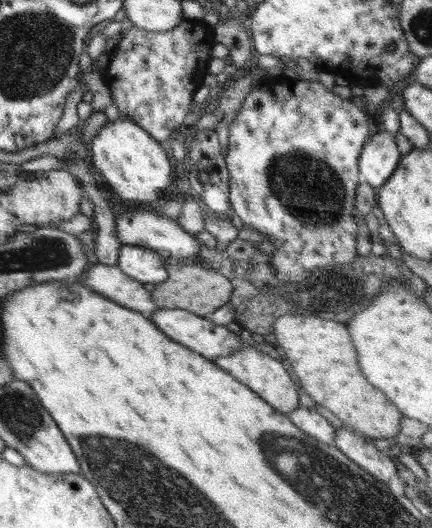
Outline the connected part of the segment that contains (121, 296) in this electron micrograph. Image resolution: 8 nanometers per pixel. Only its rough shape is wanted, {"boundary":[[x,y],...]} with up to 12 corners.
{"boundary":[[97,263],[81,283],[145,315],[159,309],[150,291],[117,266]]}

